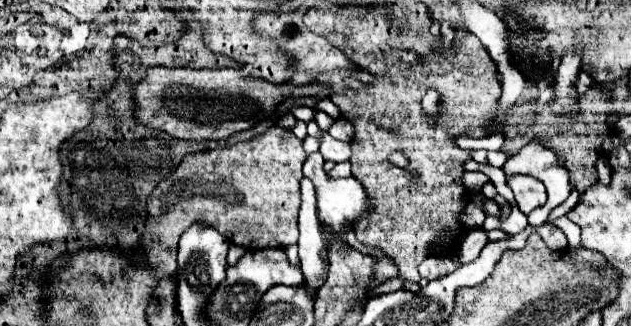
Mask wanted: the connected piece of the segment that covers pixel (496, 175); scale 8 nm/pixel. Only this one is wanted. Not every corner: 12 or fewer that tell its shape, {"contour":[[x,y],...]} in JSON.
{"contour":[[467,161],[465,169],[485,173],[498,194],[515,205],[502,168]]}

